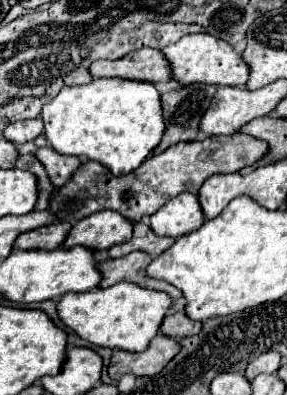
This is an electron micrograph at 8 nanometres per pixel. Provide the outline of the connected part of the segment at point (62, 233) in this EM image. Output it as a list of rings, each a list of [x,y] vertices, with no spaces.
[[[58,222],[58,224],[50,224],[50,226],[42,226],[42,228],[24,232],[16,240],[16,248],[20,248],[20,250],[36,250],[36,248],[54,250],[54,248],[60,248],[64,244],[64,238],[68,236],[70,228],[72,226],[68,222]]]

